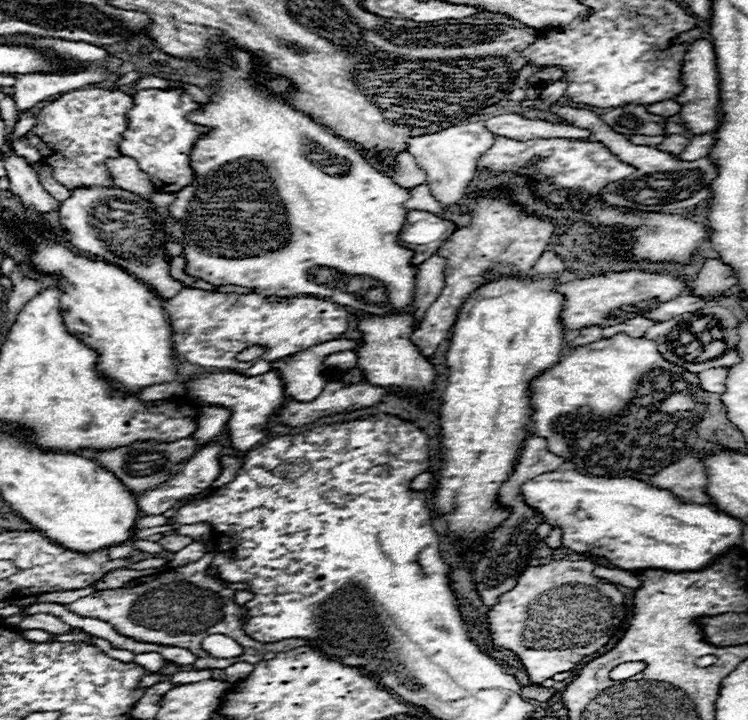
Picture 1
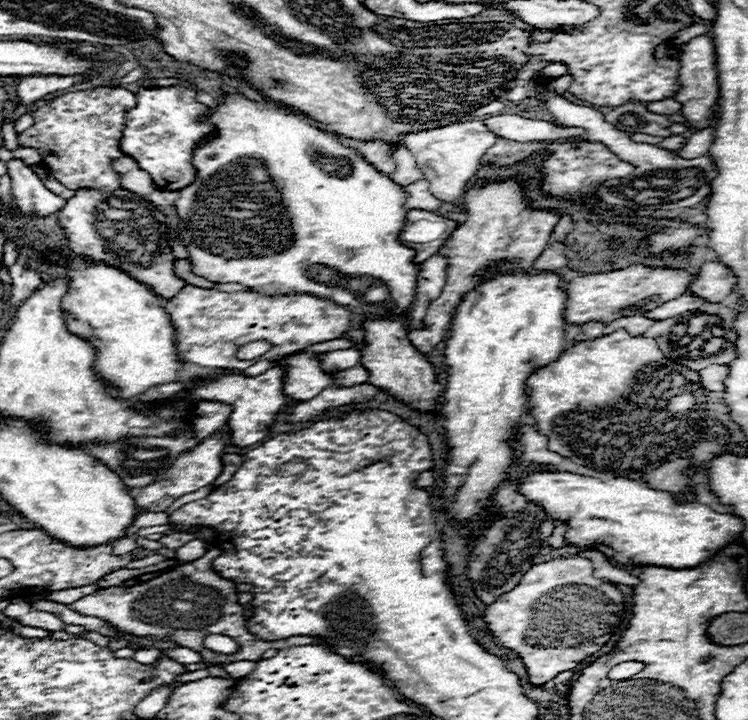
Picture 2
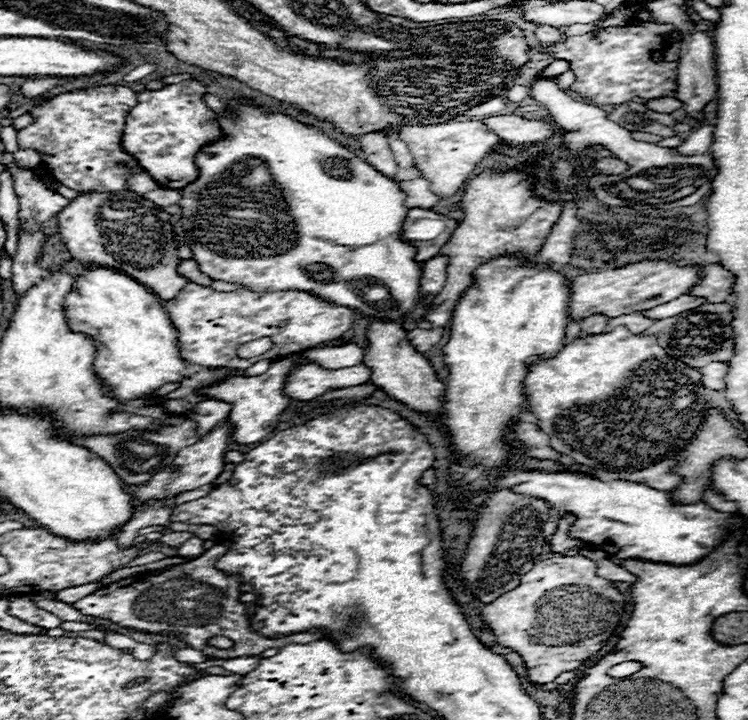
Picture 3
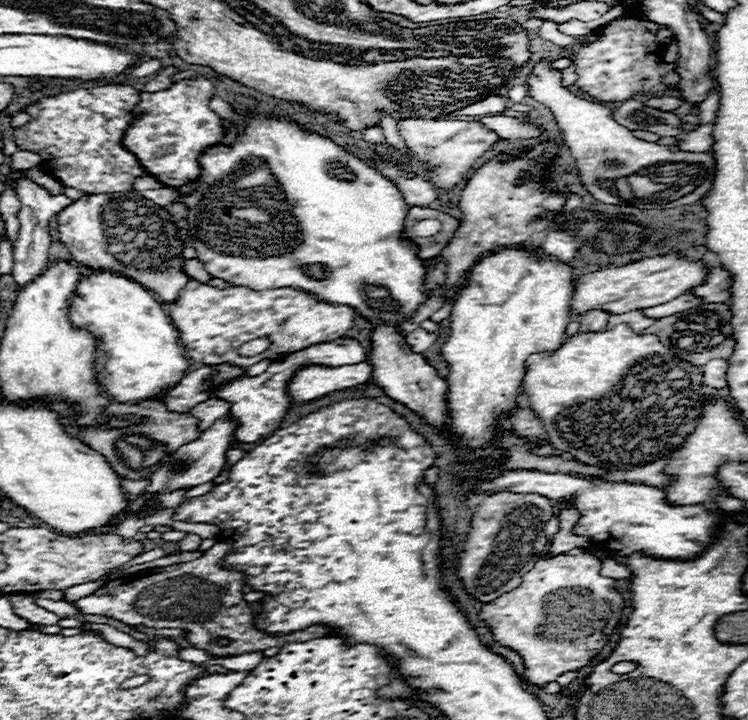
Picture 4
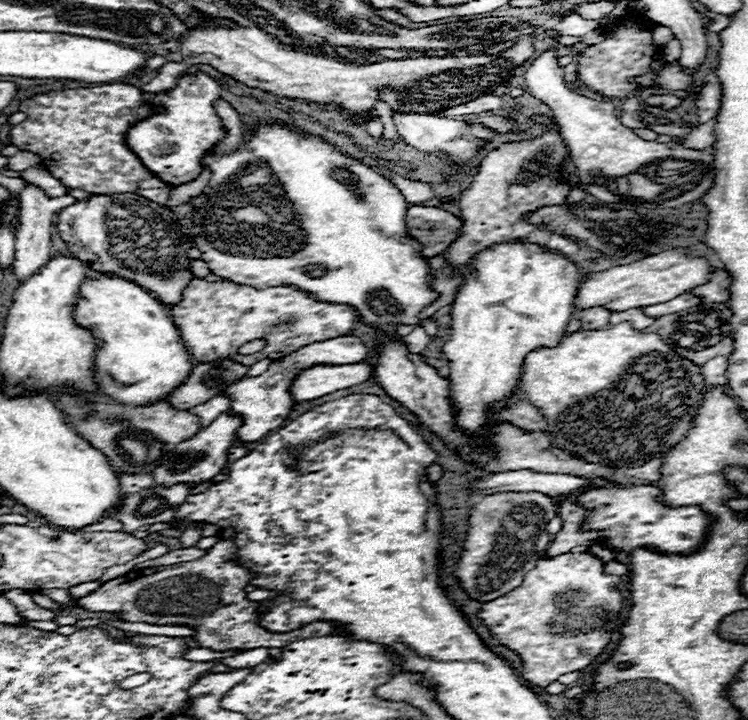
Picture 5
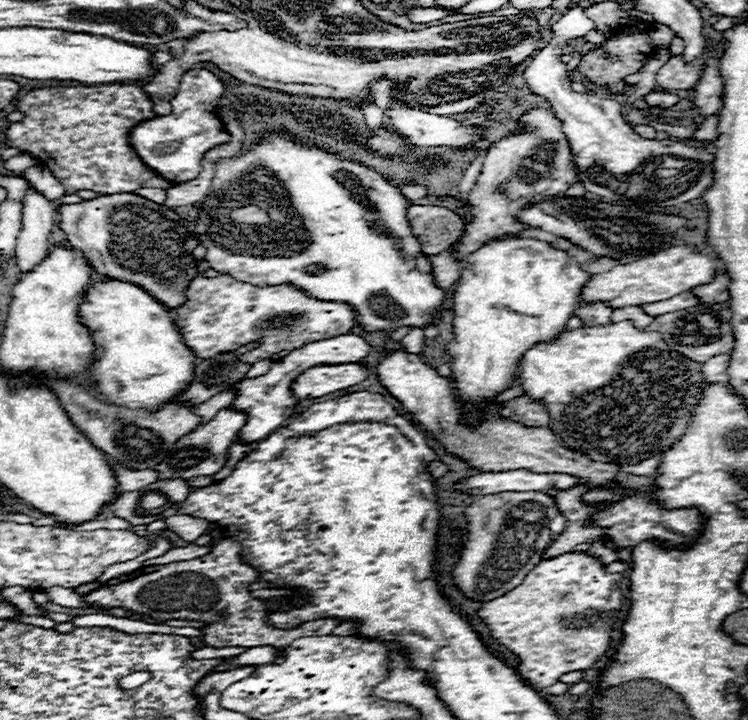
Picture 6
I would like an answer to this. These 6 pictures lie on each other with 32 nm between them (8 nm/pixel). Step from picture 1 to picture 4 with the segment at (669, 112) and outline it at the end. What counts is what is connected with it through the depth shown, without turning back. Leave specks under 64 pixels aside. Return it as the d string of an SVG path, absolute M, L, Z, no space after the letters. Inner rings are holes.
M660 96L660 98L648 98L644 104L650 108L656 108L656 110L662 110L662 112L672 112L682 106L682 100L674 98L674 96Z

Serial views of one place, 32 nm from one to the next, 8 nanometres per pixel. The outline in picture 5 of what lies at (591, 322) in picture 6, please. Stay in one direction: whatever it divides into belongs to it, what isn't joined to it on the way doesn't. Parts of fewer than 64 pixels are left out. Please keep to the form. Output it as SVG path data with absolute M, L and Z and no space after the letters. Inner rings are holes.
M592 308L592 310L584 310L584 312L574 312L574 318L582 322L580 330L600 330L606 328L608 318L610 318L610 310L604 308Z

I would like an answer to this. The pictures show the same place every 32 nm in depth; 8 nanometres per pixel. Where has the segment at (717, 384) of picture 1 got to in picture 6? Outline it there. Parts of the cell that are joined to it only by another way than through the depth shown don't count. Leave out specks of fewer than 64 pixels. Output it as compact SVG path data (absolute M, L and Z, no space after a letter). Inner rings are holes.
M724 354L706 360L706 362L702 364L704 380L706 380L708 384L714 384L714 382L728 382L726 368L728 368L728 356L724 356Z

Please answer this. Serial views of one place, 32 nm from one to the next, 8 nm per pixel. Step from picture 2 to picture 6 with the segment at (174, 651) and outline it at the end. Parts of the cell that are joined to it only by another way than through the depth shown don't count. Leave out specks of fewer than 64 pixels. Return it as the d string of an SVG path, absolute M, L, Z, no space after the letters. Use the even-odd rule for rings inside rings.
M198 648L190 656L194 660L210 660L210 658L232 658L244 652L246 648Z

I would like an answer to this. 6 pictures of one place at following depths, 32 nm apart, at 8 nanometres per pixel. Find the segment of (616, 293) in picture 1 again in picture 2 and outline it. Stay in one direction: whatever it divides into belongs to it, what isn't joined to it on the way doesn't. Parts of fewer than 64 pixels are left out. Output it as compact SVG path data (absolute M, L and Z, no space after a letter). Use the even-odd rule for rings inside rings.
M630 266L624 270L614 270L614 272L604 272L604 274L590 274L590 276L578 276L572 282L564 284L564 292L568 294L566 300L566 310L564 310L564 320L568 326L580 326L590 320L602 320L602 322L612 322L614 318L620 316L630 316L632 310L638 310L636 306L642 300L652 300L654 298L654 308L678 298L686 292L686 288L692 282L692 274L684 270L670 270L670 268L646 268L646 266ZM616 298L622 298L622 308L630 310L618 310Z

